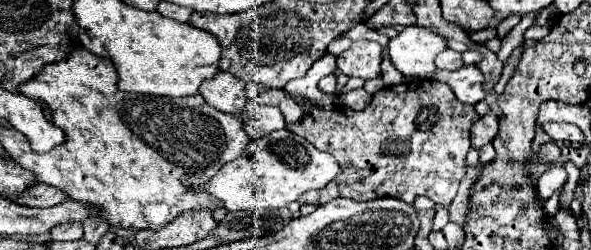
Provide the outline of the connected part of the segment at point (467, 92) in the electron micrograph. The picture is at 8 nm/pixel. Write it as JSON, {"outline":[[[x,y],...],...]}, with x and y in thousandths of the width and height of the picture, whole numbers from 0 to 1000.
{"outline":[[[790,256],[773,288],[736,288],[733,304],[743,328],[753,328],[763,344],[770,384],[787,416],[807,416],[821,392],[817,368],[817,296],[804,256]]]}

